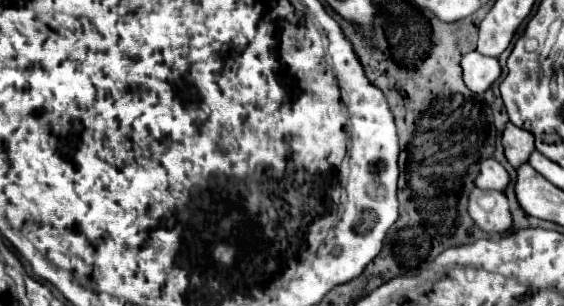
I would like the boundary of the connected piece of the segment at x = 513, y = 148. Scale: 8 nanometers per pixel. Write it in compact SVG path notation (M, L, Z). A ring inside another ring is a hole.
M506 123L504 135L502 135L502 145L504 145L506 159L510 161L510 165L514 169L524 165L530 159L530 153L536 149L534 147L534 135L526 129L512 125L512 123Z

